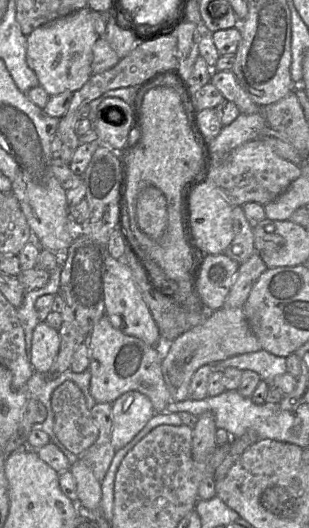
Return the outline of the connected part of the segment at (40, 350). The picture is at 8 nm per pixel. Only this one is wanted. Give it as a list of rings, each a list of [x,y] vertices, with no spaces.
[[[40,321],[32,336],[30,363],[35,372],[45,374],[52,367],[60,348],[58,330]]]

